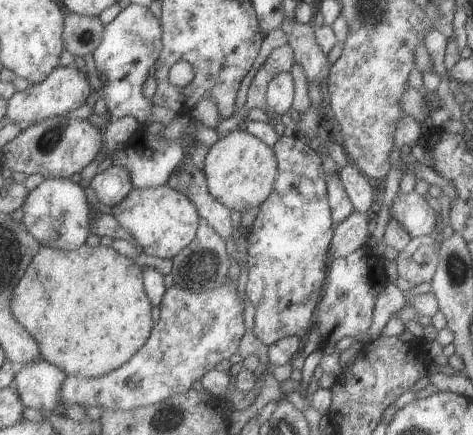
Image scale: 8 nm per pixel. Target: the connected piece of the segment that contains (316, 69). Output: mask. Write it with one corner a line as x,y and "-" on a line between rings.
289,17
285,18
282,27
287,43
293,46
296,61
304,67
308,80
316,80
319,84
321,79
328,79
332,65
319,45
316,27
312,23
299,23

